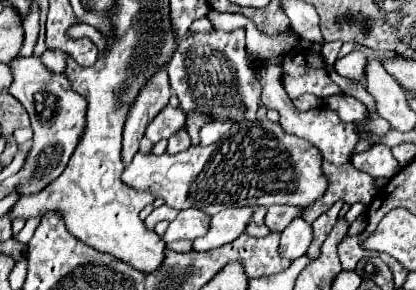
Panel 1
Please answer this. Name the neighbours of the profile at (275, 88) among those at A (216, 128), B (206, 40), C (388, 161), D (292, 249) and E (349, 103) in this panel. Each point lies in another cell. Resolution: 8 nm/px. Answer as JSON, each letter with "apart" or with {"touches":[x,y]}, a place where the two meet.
{"A":"apart","B":{"touches":[260,85]},"C":{"touches":[359,169]},"D":{"touches":[306,220]},"E":{"touches":[337,114]}}

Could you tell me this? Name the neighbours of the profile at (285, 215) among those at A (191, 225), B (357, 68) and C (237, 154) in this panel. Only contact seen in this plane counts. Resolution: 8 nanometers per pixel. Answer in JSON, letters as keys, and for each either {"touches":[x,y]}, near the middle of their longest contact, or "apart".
{"A":"apart","B":"apart","C":{"touches":[286,204]}}

